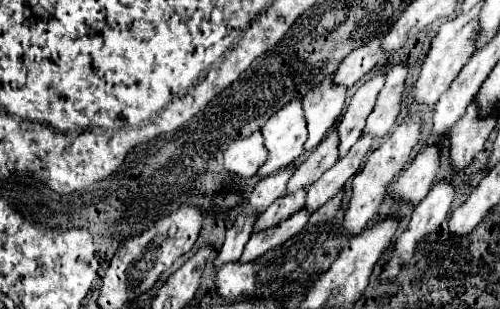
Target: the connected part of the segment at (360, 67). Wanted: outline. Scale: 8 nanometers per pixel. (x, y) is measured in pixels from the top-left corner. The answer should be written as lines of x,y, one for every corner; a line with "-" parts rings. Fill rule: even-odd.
373,38
365,46
353,50
349,56
343,58
343,62
339,64
339,70
335,72
333,82
343,84
345,88
351,88
365,74
369,74
375,68
375,64
381,60
381,56
383,56
383,50
379,46
379,38

